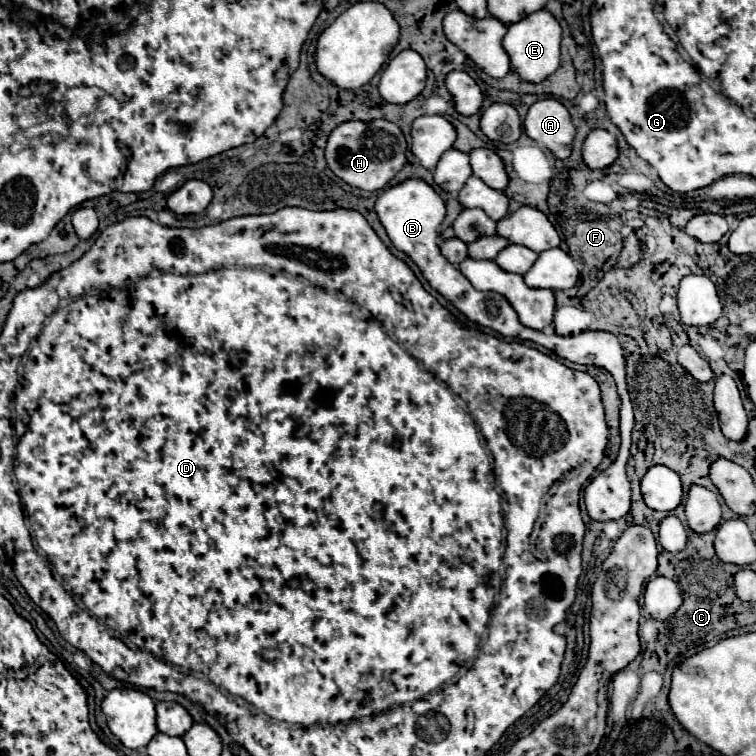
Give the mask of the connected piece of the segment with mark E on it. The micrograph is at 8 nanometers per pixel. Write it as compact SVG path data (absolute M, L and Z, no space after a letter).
M545 8L525 16L521 22L511 24L503 38L503 48L507 50L507 54L511 58L511 66L527 82L541 82L557 70L559 44L561 44L561 26L553 18L553 14L549 14L549 10L545 10Z

